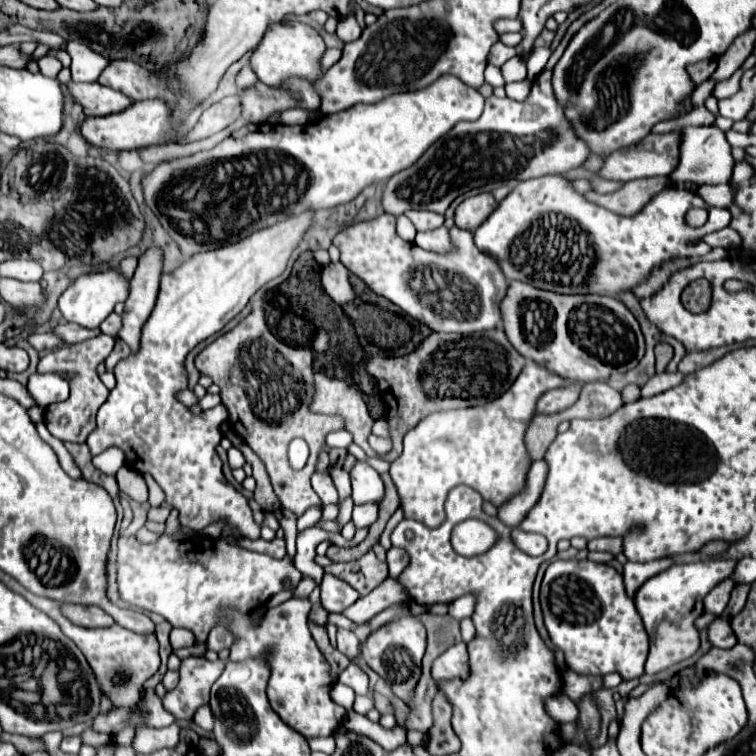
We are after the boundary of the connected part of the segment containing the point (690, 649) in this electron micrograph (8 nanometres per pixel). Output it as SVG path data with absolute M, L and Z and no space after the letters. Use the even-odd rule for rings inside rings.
M705 559L697 563L681 563L647 579L635 593L635 607L645 621L649 633L649 655L645 661L645 673L655 675L683 659L689 659L699 649L699 631L695 619L703 613L705 595L727 575L733 573L735 559Z

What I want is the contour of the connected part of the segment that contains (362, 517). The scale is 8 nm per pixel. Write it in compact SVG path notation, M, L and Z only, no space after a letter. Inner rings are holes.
M359 505L353 509L353 525L357 529L369 527L377 519L377 505Z

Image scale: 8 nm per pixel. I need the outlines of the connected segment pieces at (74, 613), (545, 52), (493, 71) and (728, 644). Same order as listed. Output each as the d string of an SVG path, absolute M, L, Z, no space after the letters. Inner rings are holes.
M63 605L63 615L81 627L111 627L111 625L115 625L115 621L99 607Z
M535 47L535 49L533 49L531 57L527 59L527 71L529 71L527 79L529 79L529 81L533 81L533 79L543 71L545 63L549 61L549 57L551 57L551 49L549 49L549 47Z
M493 65L487 67L487 71L485 71L485 81L487 81L489 85L493 85L494 88L505 87L505 79L503 79L501 69L499 69L499 67L493 67Z
M717 617L717 619L709 625L709 641L713 643L713 647L731 649L731 647L737 643L737 637L735 637L729 621L725 621L723 617Z

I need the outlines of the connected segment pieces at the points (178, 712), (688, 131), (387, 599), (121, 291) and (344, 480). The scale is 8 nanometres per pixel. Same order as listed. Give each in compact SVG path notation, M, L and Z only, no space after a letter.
M201 657L183 659L179 673L181 681L163 697L163 705L167 711L175 713L177 719L191 719L193 713L207 703L201 701L201 695L207 695L207 691L201 691Z
M717 125L679 129L679 153L681 153L681 161L677 169L669 175L673 183L715 185L715 183L727 183L731 179L731 171L735 165L731 157L731 147L725 139L725 133Z
M387 577L377 589L373 589L369 595L365 597L359 597L359 601L355 605L351 605L351 609L345 609L343 615L347 619L351 619L357 627L365 625L367 621L371 621L377 613L381 613L383 609L395 605L395 603L401 603L401 601L407 601L409 595L405 589L397 587L397 581Z
M117 269L103 271L103 273L81 275L59 297L59 309L61 309L63 317L69 323L75 323L75 325L85 327L85 329L97 329L109 317L109 313L113 311L115 303L127 299L127 289L129 289L129 281L125 281Z
M348 453L344 465L342 468L330 468L330 476L334 482L334 485L339 492L339 503L351 495L351 479L350 470L352 469L356 458Z

